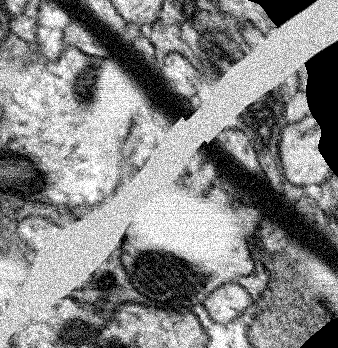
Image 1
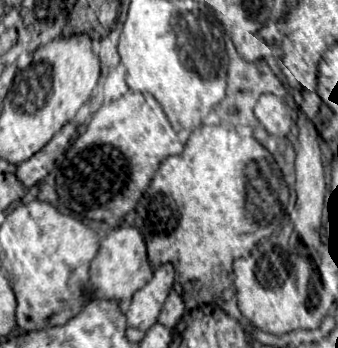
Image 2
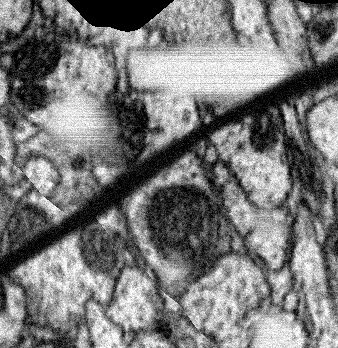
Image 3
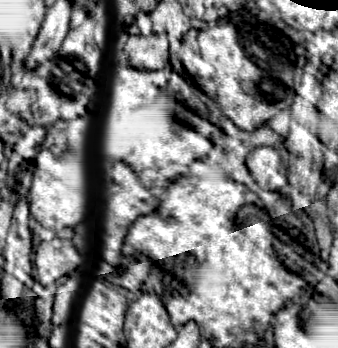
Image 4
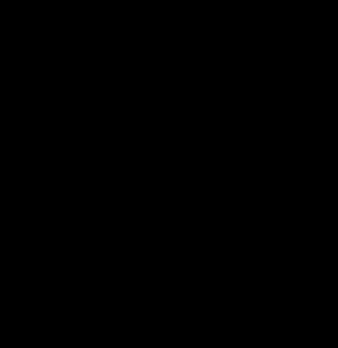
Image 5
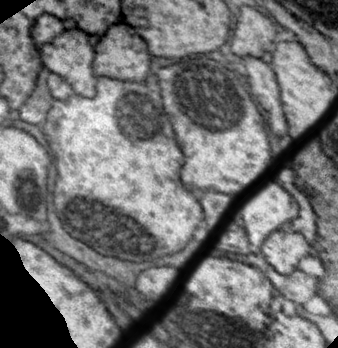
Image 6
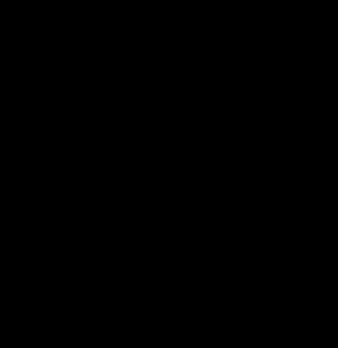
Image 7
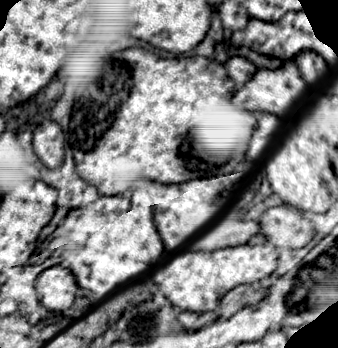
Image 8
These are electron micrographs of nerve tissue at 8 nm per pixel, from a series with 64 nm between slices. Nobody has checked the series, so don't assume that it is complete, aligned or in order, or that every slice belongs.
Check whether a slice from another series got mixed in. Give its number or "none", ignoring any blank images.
none

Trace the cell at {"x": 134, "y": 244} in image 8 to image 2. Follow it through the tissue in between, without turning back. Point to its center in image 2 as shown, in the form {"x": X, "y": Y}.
{"x": 168, "y": 47}

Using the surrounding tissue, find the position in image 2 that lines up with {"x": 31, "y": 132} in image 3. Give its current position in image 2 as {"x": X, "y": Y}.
{"x": 274, "y": 68}

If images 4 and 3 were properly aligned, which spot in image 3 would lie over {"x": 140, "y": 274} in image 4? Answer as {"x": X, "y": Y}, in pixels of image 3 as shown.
{"x": 155, "y": 262}

